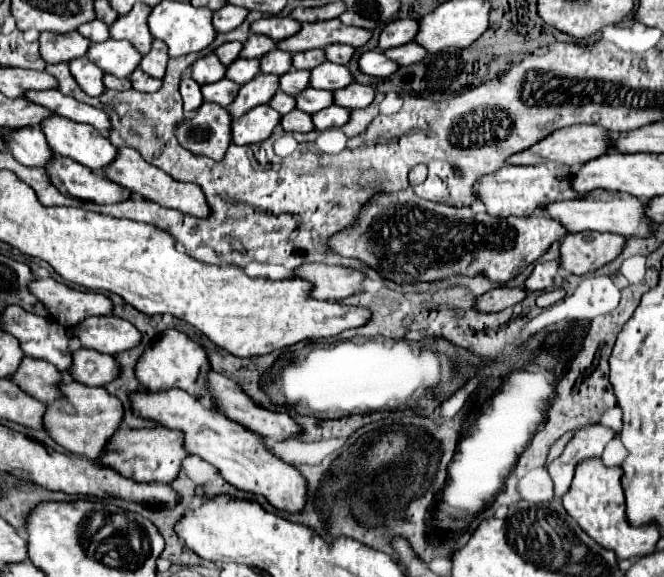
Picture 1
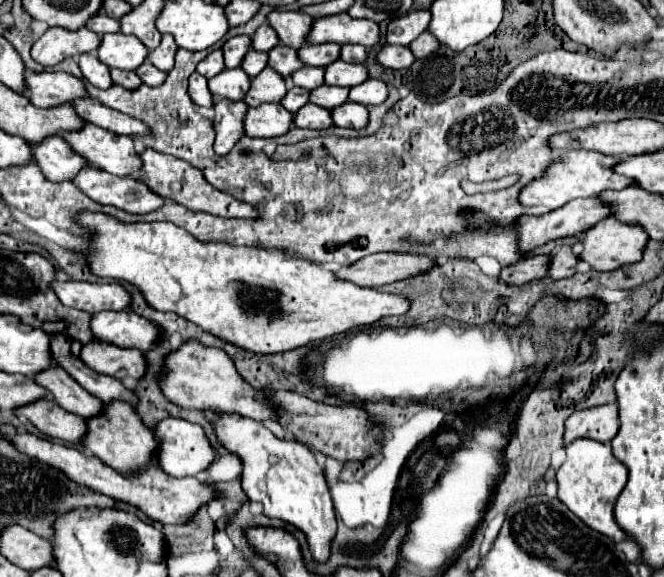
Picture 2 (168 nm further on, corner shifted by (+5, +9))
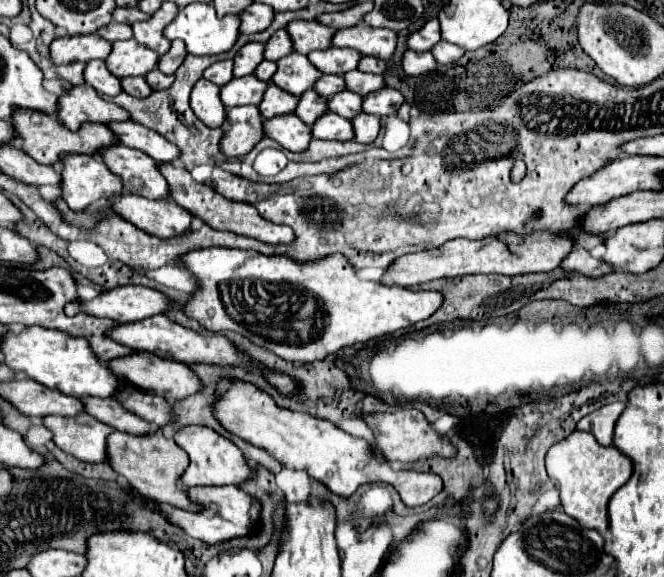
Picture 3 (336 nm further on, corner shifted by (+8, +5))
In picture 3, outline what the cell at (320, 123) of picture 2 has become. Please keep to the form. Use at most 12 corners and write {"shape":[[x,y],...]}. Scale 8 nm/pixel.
{"shape":[[332,112],[320,116],[312,136],[320,140],[352,140],[350,120]]}

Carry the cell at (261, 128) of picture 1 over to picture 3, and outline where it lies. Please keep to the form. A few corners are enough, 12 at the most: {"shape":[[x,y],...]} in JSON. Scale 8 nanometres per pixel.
{"shape":[[296,114],[264,120],[282,148],[304,152],[310,128]]}

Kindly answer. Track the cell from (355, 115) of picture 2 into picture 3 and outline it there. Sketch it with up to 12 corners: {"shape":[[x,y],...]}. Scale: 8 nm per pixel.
{"shape":[[360,112],[350,120],[354,140],[372,144],[380,118]]}

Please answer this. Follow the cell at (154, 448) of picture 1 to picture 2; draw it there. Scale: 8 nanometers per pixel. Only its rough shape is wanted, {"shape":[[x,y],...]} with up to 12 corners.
{"shape":[[181,418],[155,426],[155,464],[175,478],[215,460],[203,426]]}

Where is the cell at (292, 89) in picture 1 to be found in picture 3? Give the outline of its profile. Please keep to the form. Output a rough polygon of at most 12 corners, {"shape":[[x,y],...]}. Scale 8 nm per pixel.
{"shape":[[324,74],[314,90],[330,98],[344,90],[344,78]]}

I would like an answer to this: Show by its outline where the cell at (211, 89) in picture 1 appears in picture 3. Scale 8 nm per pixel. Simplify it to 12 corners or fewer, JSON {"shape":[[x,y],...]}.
{"shape":[[254,74],[220,86],[226,108],[260,104],[268,84]]}

